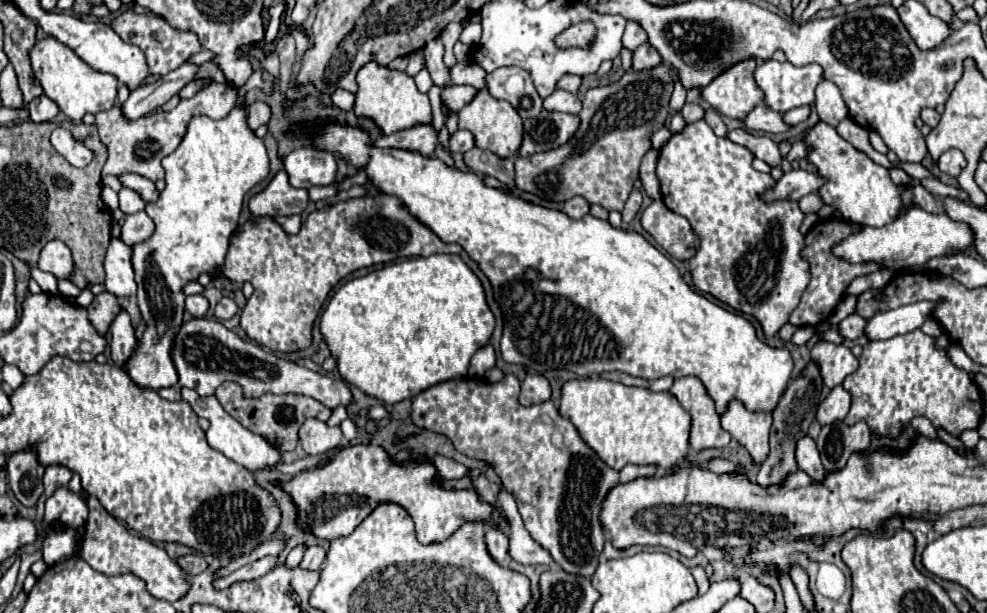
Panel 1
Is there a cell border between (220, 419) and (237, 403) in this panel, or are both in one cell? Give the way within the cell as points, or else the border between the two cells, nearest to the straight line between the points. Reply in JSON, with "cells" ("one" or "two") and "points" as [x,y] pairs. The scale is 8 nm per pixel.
{"cells":"two","points":[[214,395],[222,405],[222,408],[232,418],[238,420],[246,430],[261,434],[281,451]]}

